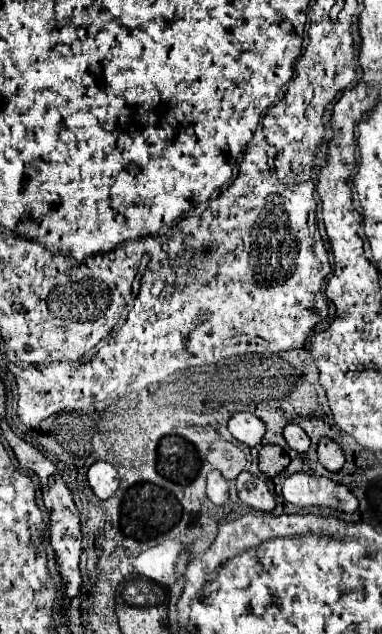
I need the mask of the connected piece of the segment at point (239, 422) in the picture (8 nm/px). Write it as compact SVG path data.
M236 413L230 421L228 421L228 429L230 433L244 445L248 447L256 447L260 445L264 433L266 433L266 425L254 417L252 413Z

